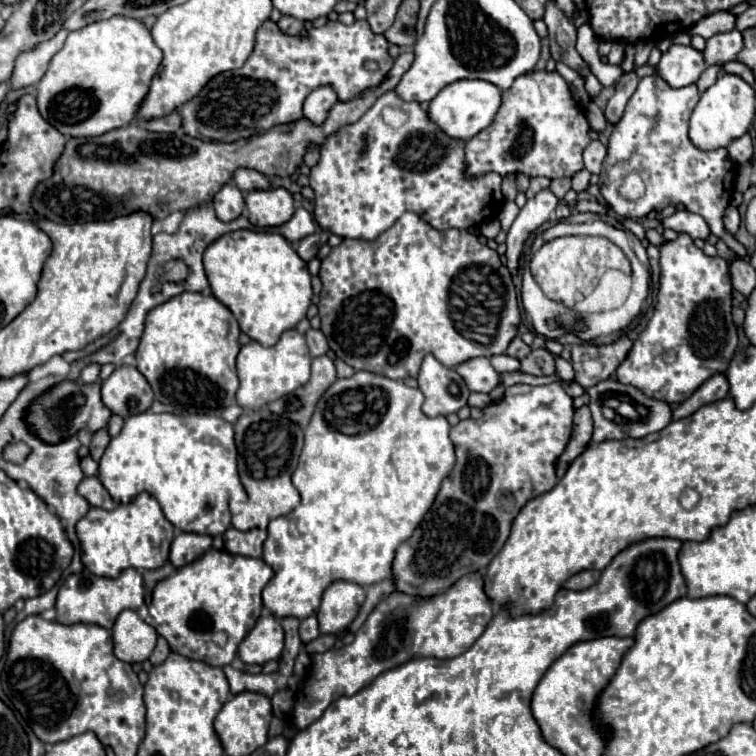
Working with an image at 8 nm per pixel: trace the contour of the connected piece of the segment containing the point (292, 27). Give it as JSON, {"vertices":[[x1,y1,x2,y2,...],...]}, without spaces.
{"vertices":[[284,15,284,17,278,21,278,25,280,25,280,29,282,29,284,33,288,33,288,35,300,35,300,33,304,33,302,21,298,21,296,17,290,17,290,15]]}

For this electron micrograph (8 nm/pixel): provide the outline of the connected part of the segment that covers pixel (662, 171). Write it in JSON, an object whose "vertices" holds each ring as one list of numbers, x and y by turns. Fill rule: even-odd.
{"vertices":[[658,75,642,77,636,93,624,109,622,119,614,125,608,139,608,155,600,173,600,193,618,215,628,219,642,219,650,211,662,211,666,205,684,205,688,211,702,215,710,231,720,237,734,255,744,257,746,249,728,235,722,223,724,209,728,207,732,195,736,163,732,163,724,147,716,151,702,151,688,137,688,119,698,101,700,93,696,85,672,89],[632,171,640,171,648,183,646,197,634,203,622,199,618,193,622,177]]}

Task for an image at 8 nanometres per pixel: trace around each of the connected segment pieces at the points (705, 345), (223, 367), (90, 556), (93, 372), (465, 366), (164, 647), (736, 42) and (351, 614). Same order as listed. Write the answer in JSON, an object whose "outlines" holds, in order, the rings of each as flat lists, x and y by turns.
{"outlines":[[[680,233,674,241,664,241,660,247,660,289,654,315,646,329,636,337,632,351,616,369,618,381,640,389,652,399,666,403,686,401,714,373,724,373,738,347,738,331,732,321,732,285,728,263,722,257,708,257,698,249,690,235]],[[202,293,176,295,148,313,146,329,140,339,140,347,136,351,138,361,136,367,148,379,156,401,168,405,180,405,188,413,208,413,208,415,222,415,222,411,234,403,234,395,238,389,236,355,240,351,240,343,228,341,230,323,232,323,230,309,222,305,214,295,202,295]],[[140,493,134,501,130,503,120,503,112,511,104,511,100,507,90,507,84,519,76,525,76,535,80,541,82,549,82,563,84,567,100,577,118,577,124,569,134,567,134,569,158,569,168,561,168,551,170,543,174,539,174,525,164,517,158,501,150,493]],[[90,363,88,367,84,367,84,369,82,369,82,373,80,373,80,379,82,379,84,383,94,383,94,381,98,379,100,367,102,367,102,365,98,365,98,363]],[[476,357,476,359,464,361,460,363,460,367,456,367,456,371,462,375,470,391,490,393,500,383,500,375,490,365,488,357]],[[158,637,158,643,156,643,156,649,154,649,154,653,150,655,150,661,152,661,152,665,160,665,166,657,170,655,170,647,168,647,168,643,166,643,166,639,164,637]],[[732,29,720,35,714,35,708,39,704,53,706,65,716,65,716,63,728,63,732,59,736,59,736,55,742,51,744,41,742,41,742,33]],[[334,581,322,595,320,609,316,613,320,633,338,633,346,629,358,615,366,599,366,589,350,581]]]}

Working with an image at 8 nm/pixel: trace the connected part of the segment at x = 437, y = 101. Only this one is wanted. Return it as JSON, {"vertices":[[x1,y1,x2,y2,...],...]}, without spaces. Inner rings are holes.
{"vertices":[[462,79,462,81,450,83,448,87,444,87,430,101,428,115,446,135,468,141,492,123,500,103,502,103,502,91,496,85,492,85,488,81,480,81,480,79]]}

